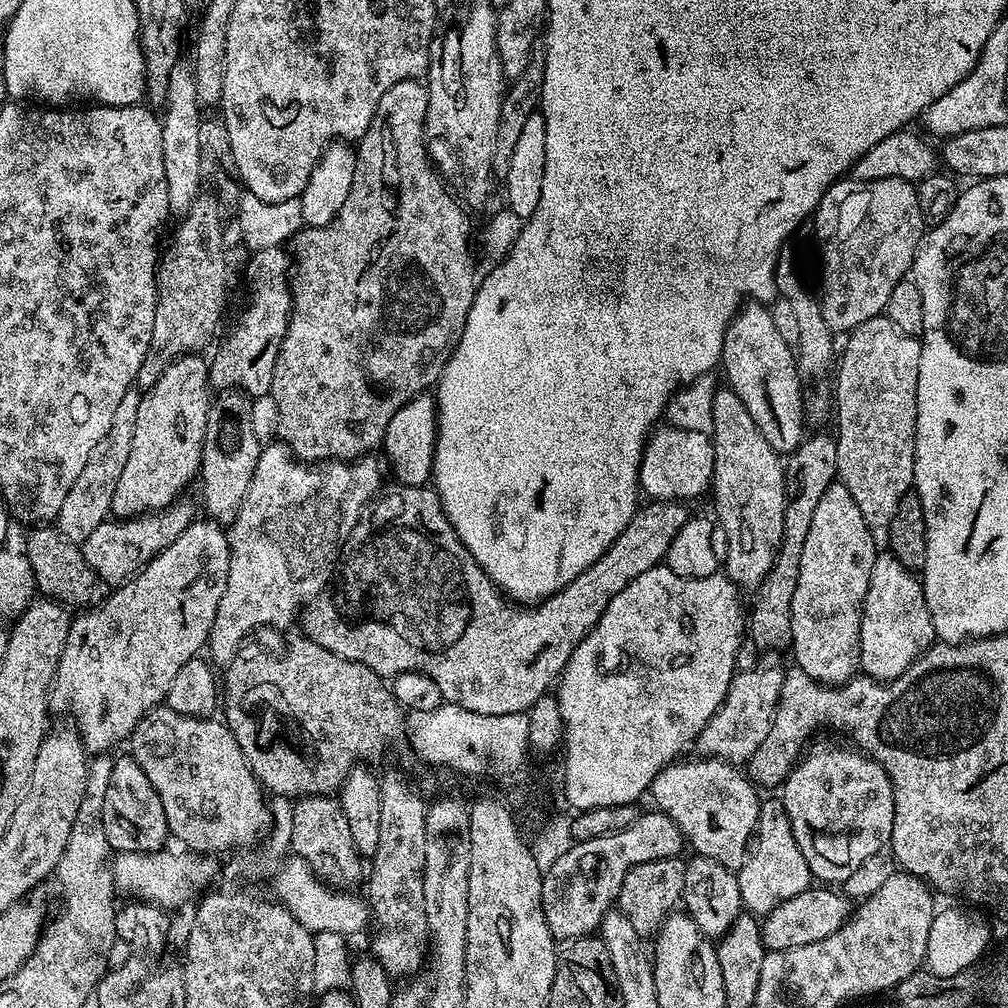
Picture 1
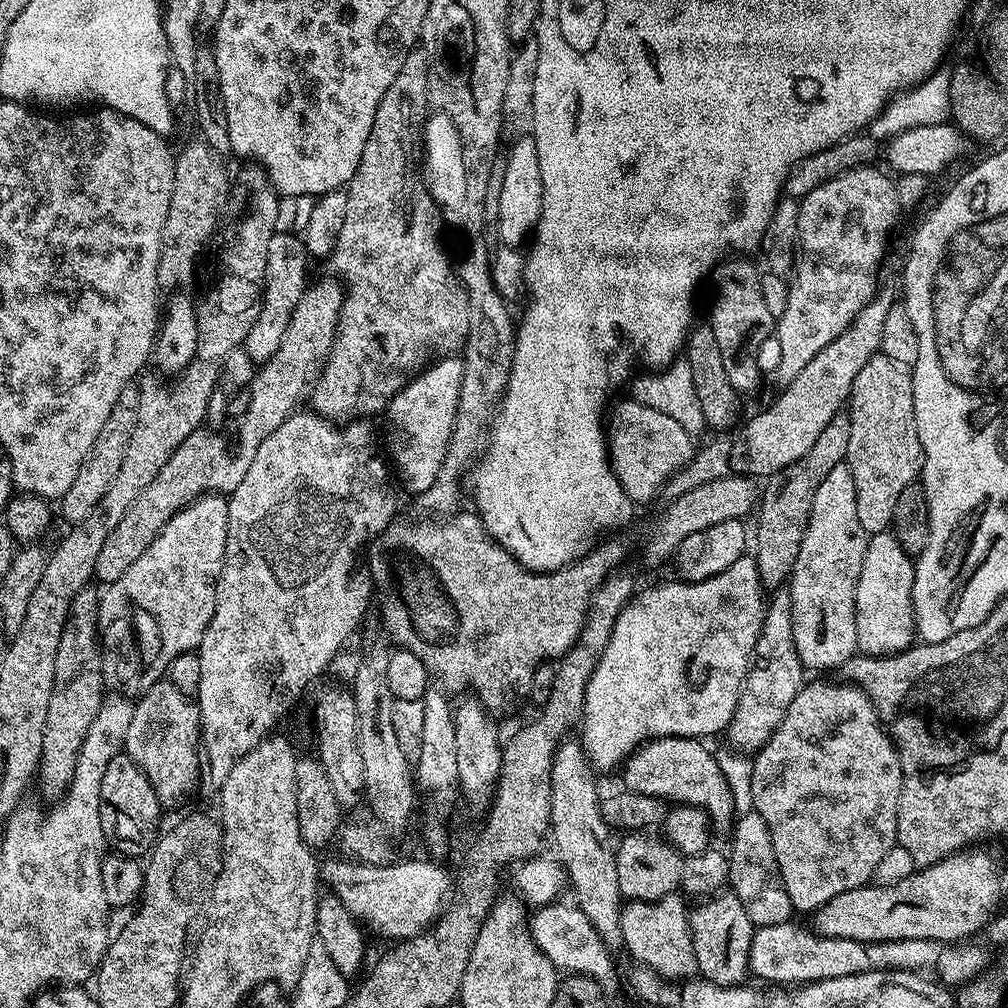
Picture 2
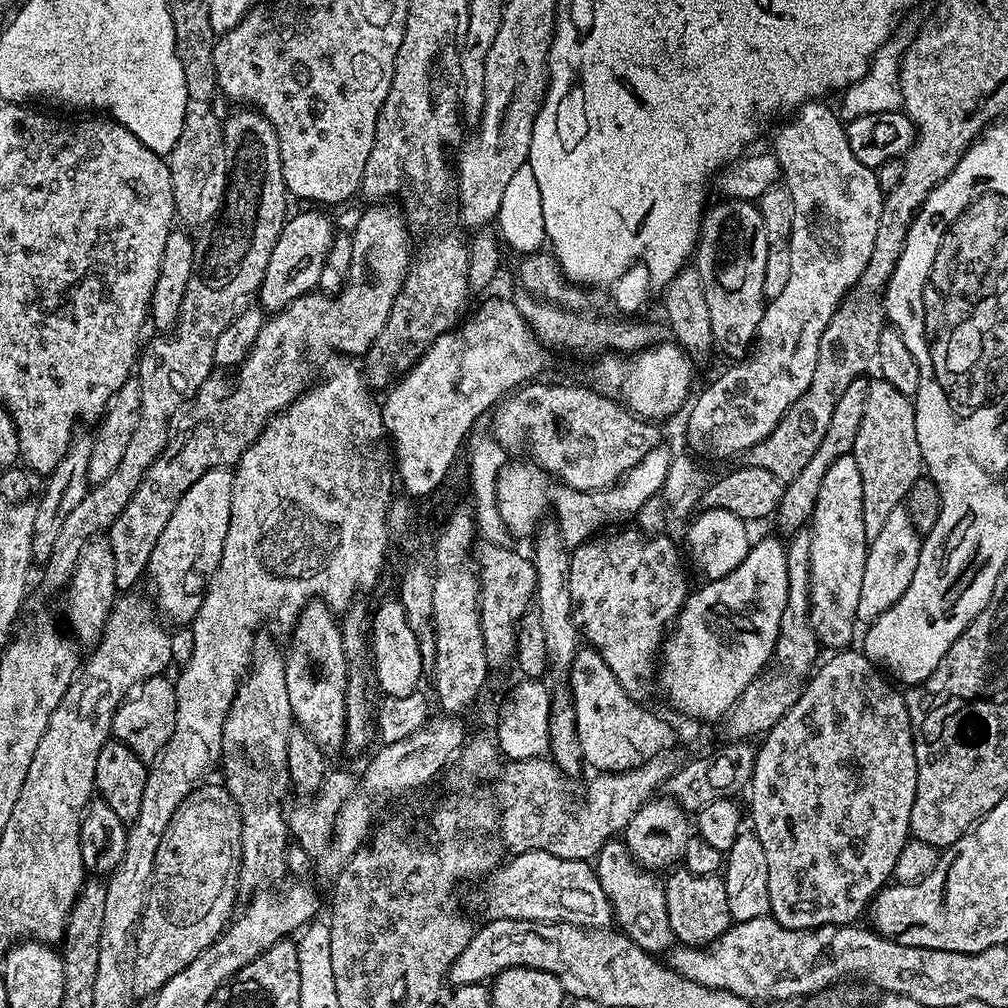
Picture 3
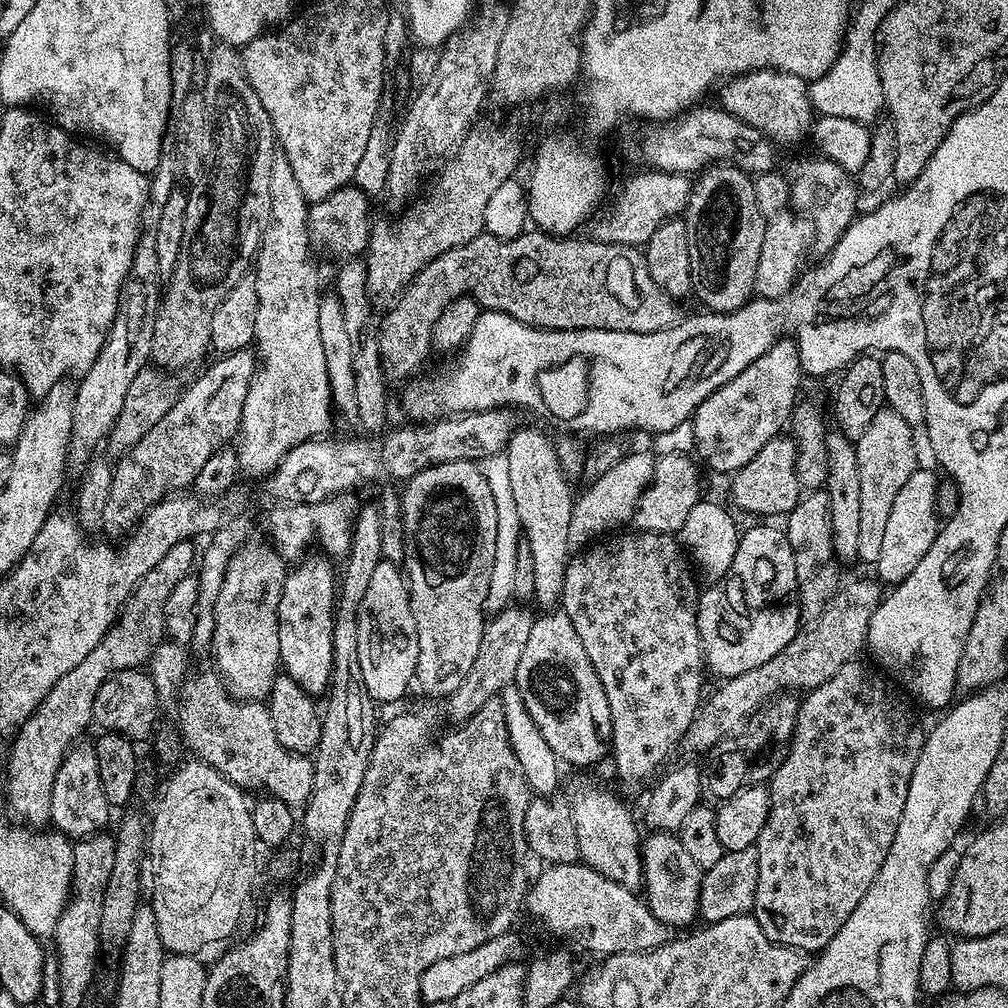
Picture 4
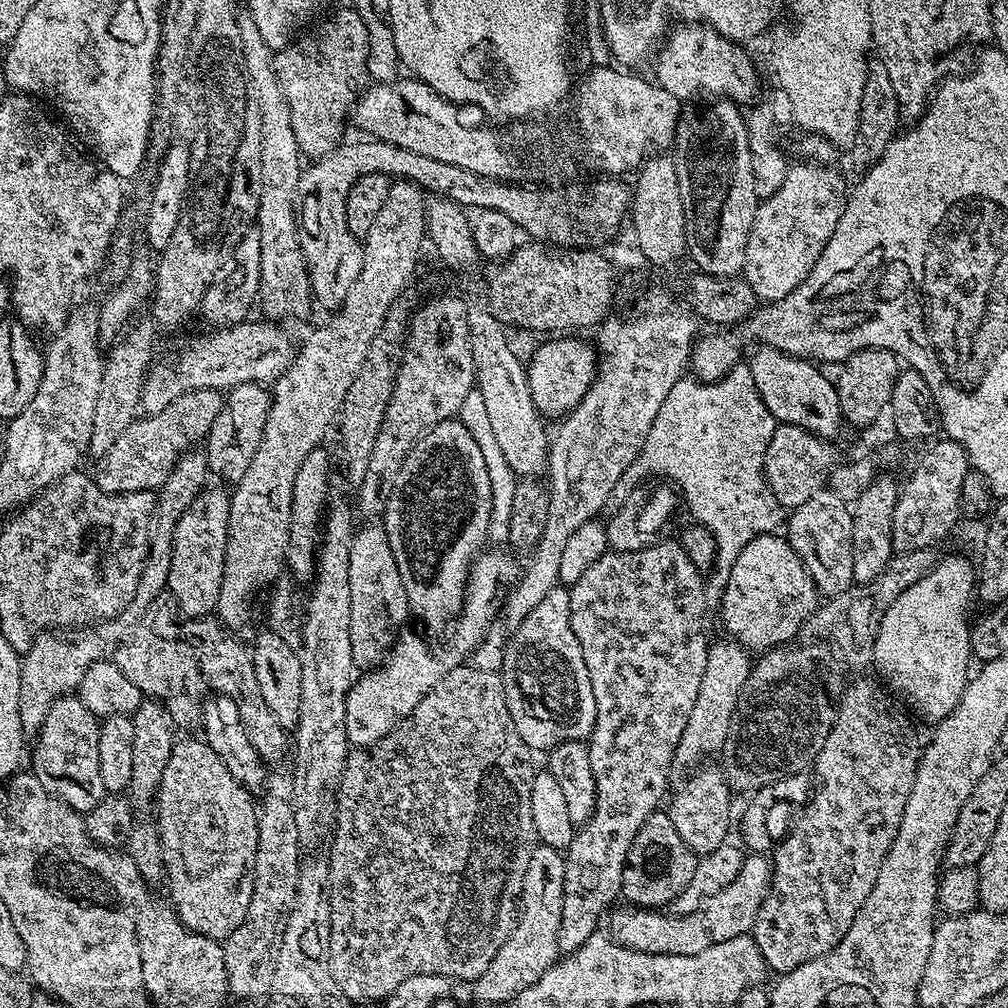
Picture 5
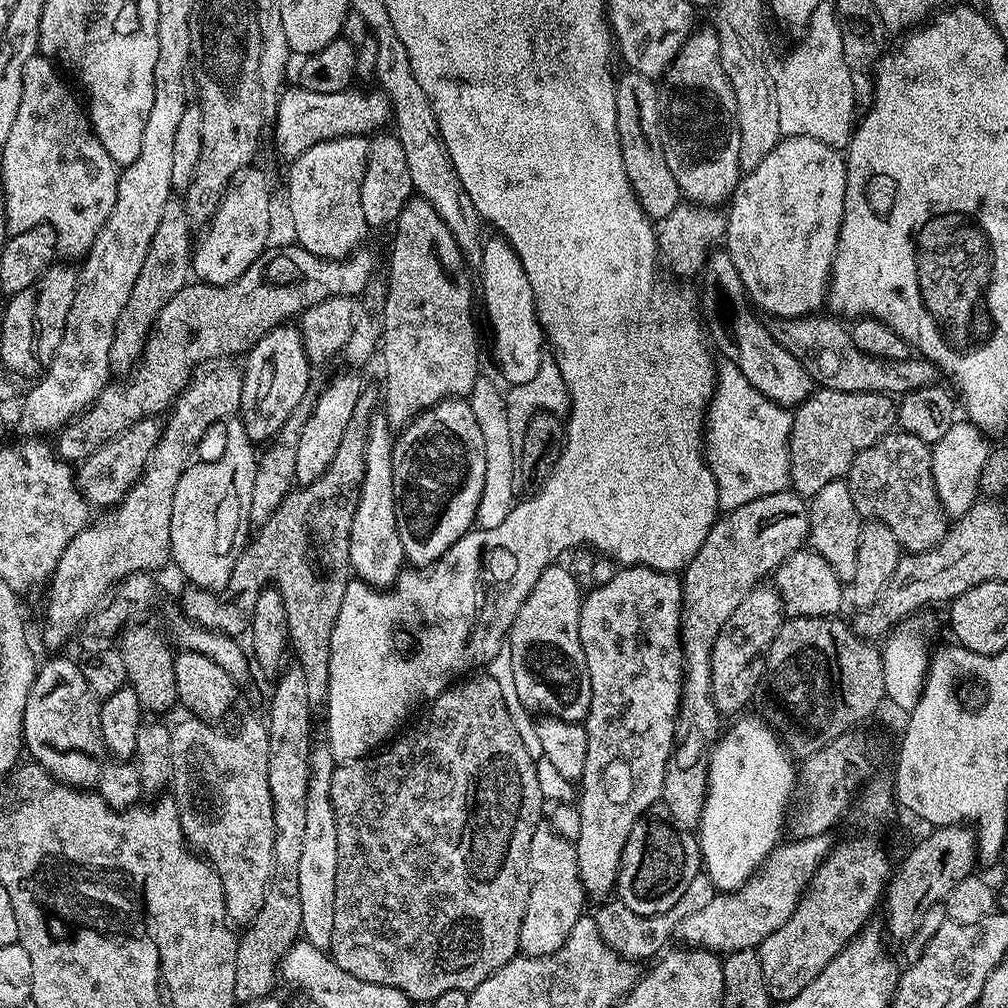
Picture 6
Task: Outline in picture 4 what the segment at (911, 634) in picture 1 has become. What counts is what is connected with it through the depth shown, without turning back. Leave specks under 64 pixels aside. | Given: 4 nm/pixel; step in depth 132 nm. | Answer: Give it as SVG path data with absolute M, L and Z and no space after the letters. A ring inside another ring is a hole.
M924 466L917 467L910 478L898 490L894 498L894 506L890 509L890 518L886 522L882 551L878 554L878 562L874 565L874 572L885 585L895 586L914 571L914 566L926 558L926 550L934 546L934 538L942 527L942 521L936 514L936 485L938 476L935 476L930 469Z

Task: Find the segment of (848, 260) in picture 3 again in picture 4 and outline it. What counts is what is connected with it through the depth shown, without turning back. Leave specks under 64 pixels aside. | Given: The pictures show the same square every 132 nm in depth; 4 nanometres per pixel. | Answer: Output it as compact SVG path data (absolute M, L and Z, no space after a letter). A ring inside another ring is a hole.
M759 68L753 72L747 72L723 81L722 87L719 89L721 92L718 104L724 111L734 114L734 118L754 126L754 130L758 130L777 145L783 146L783 144L792 144L795 140L802 139L803 136L805 139L809 135L814 119L814 109L812 100L808 96L808 86L809 81L798 78L794 74L778 72L775 68ZM804 156L801 160L794 161L788 170L786 169L786 177L791 188L791 207L812 222L814 235L811 251L815 255L817 252L817 257L824 258L840 241L844 231L858 215L856 209L858 188L853 177L842 166L838 166L832 160L812 156ZM781 338L776 341L762 358L754 358L738 378L730 378L726 386L714 390L698 405L696 411L692 413L692 438L694 441L694 452L697 452L710 467L716 472L728 472L734 474L739 468L744 468L770 438L781 435L785 431L786 425L792 419L792 409L798 403L796 395L800 392L800 376L802 369L800 367L800 355L796 349L796 341L792 338Z

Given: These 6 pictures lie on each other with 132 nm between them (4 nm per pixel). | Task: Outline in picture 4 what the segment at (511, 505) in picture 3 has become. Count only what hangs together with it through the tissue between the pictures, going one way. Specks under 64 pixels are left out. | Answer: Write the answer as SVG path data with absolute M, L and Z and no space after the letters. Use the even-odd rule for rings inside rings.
M649 452L634 453L632 456L632 468L616 469L616 466L614 466L609 470L601 471L604 473L581 496L579 493L575 497L572 505L572 517L570 518L569 545L591 545L597 538L605 535L603 532L607 528L616 528L619 524L624 524L627 520L629 522L630 518L635 517L640 496L651 482L652 472L655 469L656 460L653 453Z

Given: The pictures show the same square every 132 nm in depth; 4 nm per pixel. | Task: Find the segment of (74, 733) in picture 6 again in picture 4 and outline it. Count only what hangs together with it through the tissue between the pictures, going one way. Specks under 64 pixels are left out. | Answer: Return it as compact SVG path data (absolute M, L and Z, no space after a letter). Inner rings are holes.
M73 743L68 749L64 761L58 766L52 787L51 827L69 838L92 836L109 827L110 805L106 794L102 794L102 778L98 778L96 750L91 743L84 743Z

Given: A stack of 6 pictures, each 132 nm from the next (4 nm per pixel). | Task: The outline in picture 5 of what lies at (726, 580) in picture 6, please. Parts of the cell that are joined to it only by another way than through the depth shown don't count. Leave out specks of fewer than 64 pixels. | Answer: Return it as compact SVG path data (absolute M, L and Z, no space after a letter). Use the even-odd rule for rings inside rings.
M701 766L687 777L688 780L676 793L671 793L666 804L666 811L670 822L674 822L674 830L678 830L678 835L690 850L695 852L697 857L710 854L718 850L729 839L728 823L732 820L732 799L734 793L728 787L728 779L724 776L723 767L708 768Z

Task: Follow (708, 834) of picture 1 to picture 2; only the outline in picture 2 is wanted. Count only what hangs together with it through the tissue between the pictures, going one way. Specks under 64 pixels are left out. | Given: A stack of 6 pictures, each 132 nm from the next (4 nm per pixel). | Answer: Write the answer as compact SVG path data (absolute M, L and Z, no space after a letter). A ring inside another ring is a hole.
M657 736L641 744L622 765L623 787L630 792L657 796L665 802L701 808L717 833L727 828L729 831L733 827L737 810L717 757L713 749L708 749L704 744L707 743L686 736Z

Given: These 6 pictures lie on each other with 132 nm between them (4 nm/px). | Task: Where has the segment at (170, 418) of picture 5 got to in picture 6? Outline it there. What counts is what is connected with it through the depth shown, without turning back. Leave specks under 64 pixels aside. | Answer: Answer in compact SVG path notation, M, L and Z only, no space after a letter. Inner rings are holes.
M159 419L139 420L137 424L130 426L110 442L106 442L106 446L94 450L90 458L79 461L76 485L80 487L80 493L84 495L89 505L96 507L97 504L100 510L104 510L124 499L125 494L135 486L137 478L144 473L150 454L160 441L161 431L162 424Z

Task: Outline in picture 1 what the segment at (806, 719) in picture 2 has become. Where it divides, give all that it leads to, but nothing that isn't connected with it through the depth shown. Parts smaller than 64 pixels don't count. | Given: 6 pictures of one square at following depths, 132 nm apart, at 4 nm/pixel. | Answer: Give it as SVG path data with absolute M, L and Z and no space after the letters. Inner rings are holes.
M824 748L812 757L809 755L801 759L782 785L785 812L802 857L806 858L813 877L828 886L843 885L844 880L850 878L850 874L854 874L862 862L866 862L866 858L889 847L894 830L894 814L898 811L896 795L892 792L892 783L886 770L882 770L877 760L871 760L859 750L848 748Z

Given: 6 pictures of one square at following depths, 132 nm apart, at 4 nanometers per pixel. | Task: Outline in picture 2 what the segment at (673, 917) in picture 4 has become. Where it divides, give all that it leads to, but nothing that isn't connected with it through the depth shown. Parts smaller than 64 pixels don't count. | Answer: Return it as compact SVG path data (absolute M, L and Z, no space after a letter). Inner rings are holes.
M731 890L721 891L697 904L700 905L691 909L688 921L699 975L718 986L735 988L743 985L747 981L744 979L750 976L748 959L754 931L752 919L746 914L746 906Z

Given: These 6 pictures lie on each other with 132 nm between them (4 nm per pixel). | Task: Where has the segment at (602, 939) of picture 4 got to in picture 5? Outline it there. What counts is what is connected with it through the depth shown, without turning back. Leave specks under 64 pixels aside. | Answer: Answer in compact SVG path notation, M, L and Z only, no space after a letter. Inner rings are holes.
M748 854L744 857L744 865L738 872L738 878L730 882L726 890L718 890L718 894L707 900L704 907L694 910L694 914L667 916L667 911L664 910L635 906L617 907L611 913L613 916L610 932L620 944L642 950L646 954L698 954L710 946L718 946L718 942L749 935L752 927L756 925L758 910L768 897L771 886L772 865L769 857Z

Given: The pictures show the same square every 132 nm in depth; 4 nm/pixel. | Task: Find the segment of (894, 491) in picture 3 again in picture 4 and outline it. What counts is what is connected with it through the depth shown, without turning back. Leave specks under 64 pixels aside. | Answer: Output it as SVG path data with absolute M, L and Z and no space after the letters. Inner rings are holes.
M887 406L878 410L866 426L866 434L854 441L858 454L858 482L860 483L860 520L858 522L858 560L859 563L874 566L882 551L882 541L890 509L898 490L902 490L906 478L914 474L918 467L916 461L916 436L913 425Z

